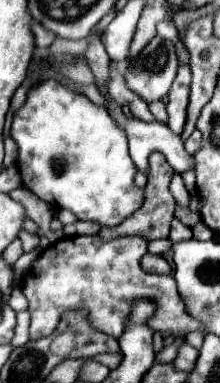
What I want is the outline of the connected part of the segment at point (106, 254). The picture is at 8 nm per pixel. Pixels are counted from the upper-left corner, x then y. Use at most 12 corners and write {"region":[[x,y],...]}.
{"region":[[98,234],[50,244],[22,280],[30,338],[68,310],[120,338],[132,302],[150,326],[204,330],[172,276],[148,274],[148,240]]}

